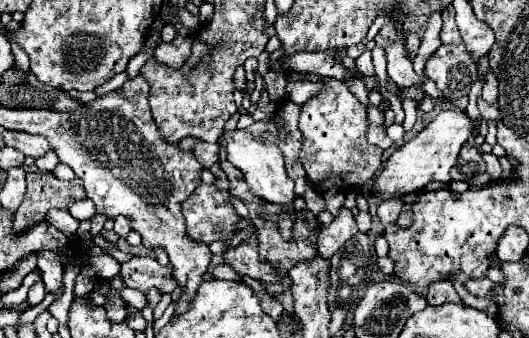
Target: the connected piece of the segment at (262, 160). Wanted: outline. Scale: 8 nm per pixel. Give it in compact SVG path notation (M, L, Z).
M265 117L263 121L255 121L247 129L223 131L219 137L219 145L225 147L225 151L227 151L227 161L243 171L249 189L265 201L281 203L281 205L289 207L295 199L293 181L285 173L283 153L279 151L277 141L279 141L279 131L277 131L277 125L271 117Z

